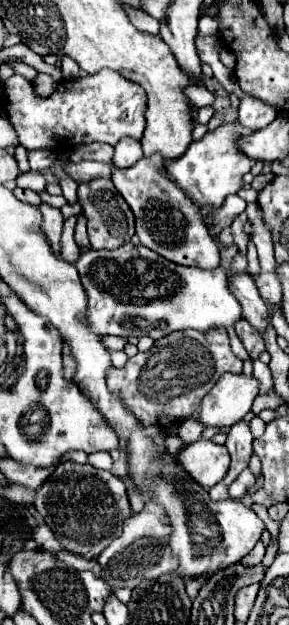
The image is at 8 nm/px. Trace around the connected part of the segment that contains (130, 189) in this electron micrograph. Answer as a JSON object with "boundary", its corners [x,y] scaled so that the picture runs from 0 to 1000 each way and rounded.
{"boundary":[[[533,246],[526,253],[498,253],[471,259],[457,269],[394,269],[388,272],[388,291],[401,304],[429,314],[443,330],[457,333],[471,346],[471,374],[484,387],[547,403],[554,410],[581,413],[588,419],[630,422],[630,426],[685,426],[685,429],[747,429],[761,422],[761,400],[740,381],[720,378],[720,368],[706,365],[706,352],[692,349],[692,339],[664,320],[644,320],[644,314],[609,301],[602,291],[588,291],[567,278],[547,275],[561,266],[561,250]]]}

